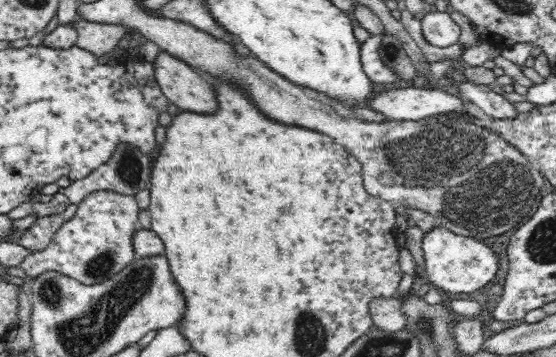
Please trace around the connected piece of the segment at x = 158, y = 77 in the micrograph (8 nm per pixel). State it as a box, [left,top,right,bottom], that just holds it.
[152,49,217,113]

